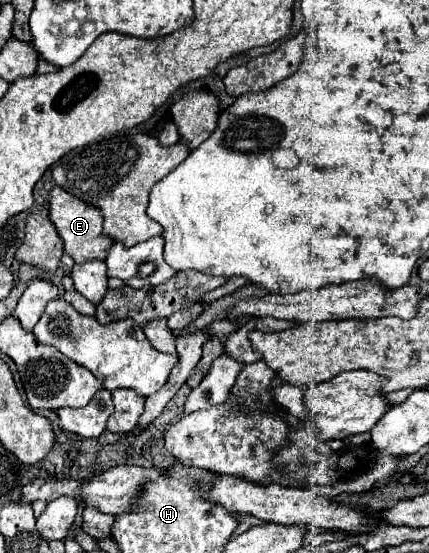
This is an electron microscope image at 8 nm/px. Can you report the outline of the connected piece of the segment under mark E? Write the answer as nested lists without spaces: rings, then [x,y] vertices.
[[[53,186],[49,192],[49,218],[55,224],[59,238],[65,244],[65,254],[69,254],[77,264],[83,264],[89,260],[105,260],[107,250],[113,244],[113,240],[109,240],[107,236],[105,236],[105,240],[101,240],[103,216],[97,208],[85,204],[83,200],[77,200],[69,192],[65,192],[63,188]]]

